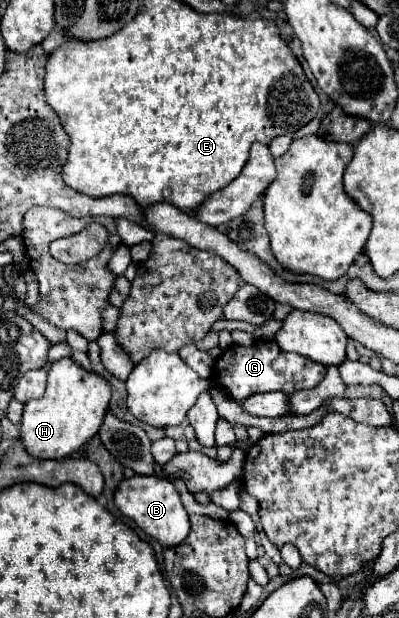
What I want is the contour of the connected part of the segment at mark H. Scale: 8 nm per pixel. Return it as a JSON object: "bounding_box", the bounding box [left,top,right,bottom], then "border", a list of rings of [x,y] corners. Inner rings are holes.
{"bounding_box":[20,357,110,459],"border":[[[70,357],[54,361],[48,369],[48,385],[44,397],[32,399],[24,405],[20,437],[28,453],[38,459],[64,459],[78,451],[88,439],[98,433],[106,417],[110,397],[110,381],[102,375],[86,371]]]}

